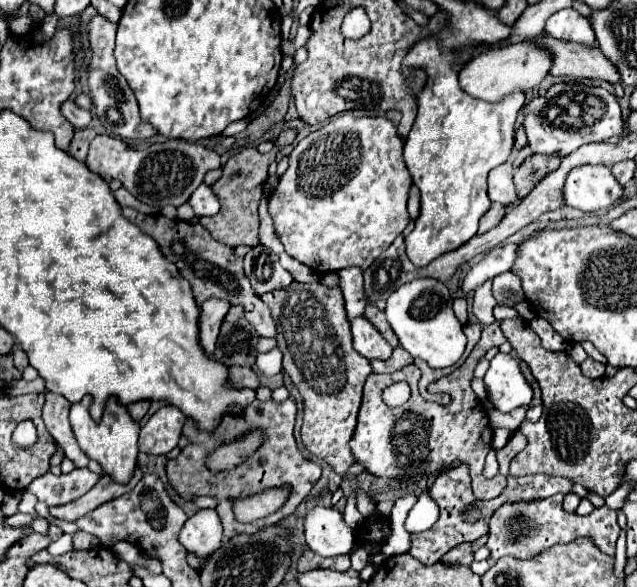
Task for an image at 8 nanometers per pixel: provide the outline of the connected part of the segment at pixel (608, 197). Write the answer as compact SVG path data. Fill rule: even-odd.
M583 164L581 168L573 168L565 178L563 188L565 204L583 212L609 208L621 194L621 184L613 178L611 168L605 164Z

